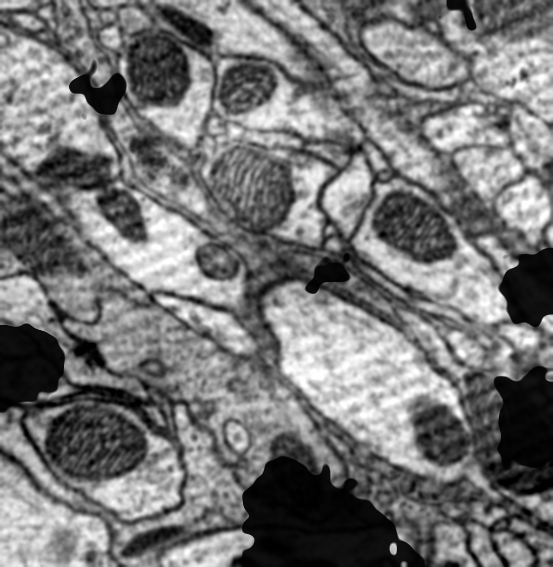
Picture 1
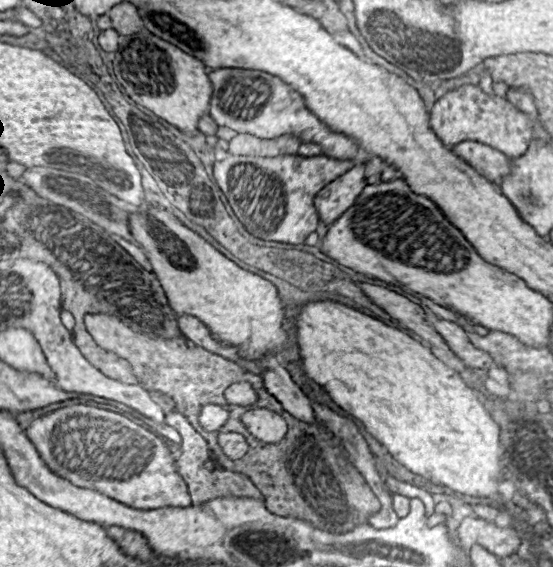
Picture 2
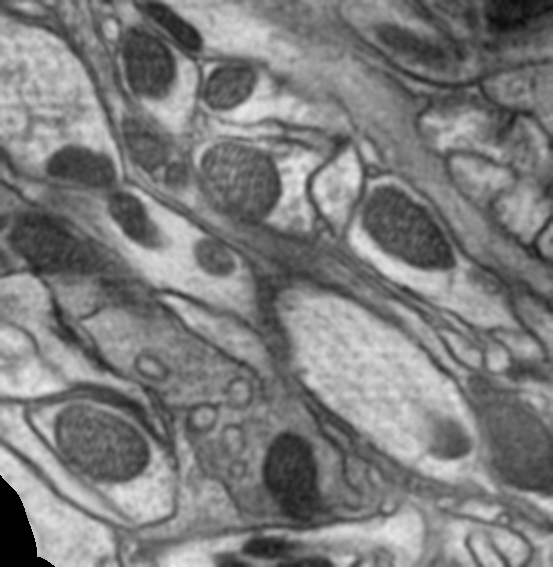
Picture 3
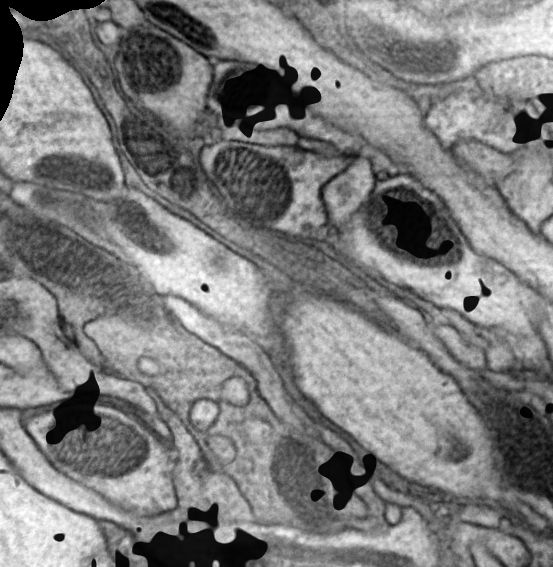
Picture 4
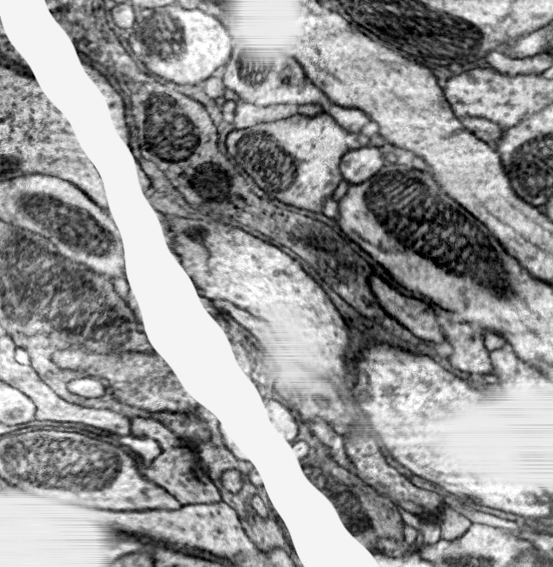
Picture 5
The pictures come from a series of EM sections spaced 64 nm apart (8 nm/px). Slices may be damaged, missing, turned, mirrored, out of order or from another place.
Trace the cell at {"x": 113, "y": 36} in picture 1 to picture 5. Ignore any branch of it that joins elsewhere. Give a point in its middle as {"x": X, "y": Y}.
{"x": 124, "y": 15}

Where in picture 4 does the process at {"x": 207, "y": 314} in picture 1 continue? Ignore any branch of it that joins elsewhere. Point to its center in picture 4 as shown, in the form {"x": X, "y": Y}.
{"x": 233, "y": 345}

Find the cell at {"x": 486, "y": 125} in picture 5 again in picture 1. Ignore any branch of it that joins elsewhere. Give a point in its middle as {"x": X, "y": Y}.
{"x": 488, "y": 170}

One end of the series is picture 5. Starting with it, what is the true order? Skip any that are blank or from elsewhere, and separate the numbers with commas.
5, 2, 4, 3, 1

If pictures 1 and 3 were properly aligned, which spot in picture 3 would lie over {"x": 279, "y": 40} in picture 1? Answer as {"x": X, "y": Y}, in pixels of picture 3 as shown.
{"x": 261, "y": 33}

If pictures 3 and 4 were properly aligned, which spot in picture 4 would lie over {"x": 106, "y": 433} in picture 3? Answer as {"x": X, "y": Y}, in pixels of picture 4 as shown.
{"x": 102, "y": 433}

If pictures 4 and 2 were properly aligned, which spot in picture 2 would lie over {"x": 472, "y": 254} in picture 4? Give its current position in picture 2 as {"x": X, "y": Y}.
{"x": 480, "y": 260}

